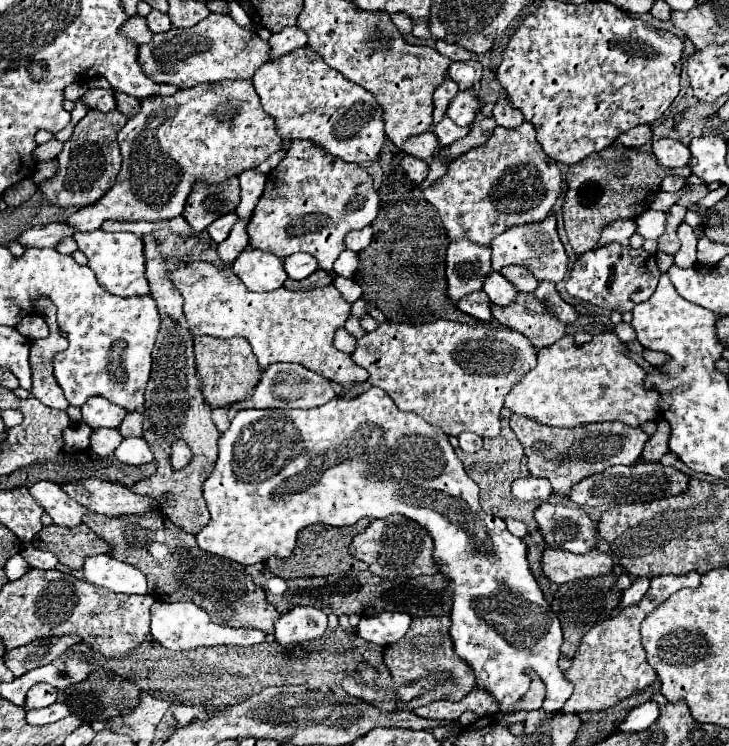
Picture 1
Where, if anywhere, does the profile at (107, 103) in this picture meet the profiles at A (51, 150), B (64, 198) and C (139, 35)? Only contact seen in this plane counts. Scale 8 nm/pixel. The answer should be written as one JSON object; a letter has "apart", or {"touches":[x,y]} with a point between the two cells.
{"A":"apart","B":{"touches":[101,111]},"C":"apart"}

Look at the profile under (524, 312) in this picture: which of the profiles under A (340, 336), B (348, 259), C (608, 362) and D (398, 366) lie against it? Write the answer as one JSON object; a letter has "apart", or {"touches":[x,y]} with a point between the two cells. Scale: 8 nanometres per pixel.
{"A":"apart","B":"apart","C":{"touches":[554,342]},"D":{"touches":[519,332]}}

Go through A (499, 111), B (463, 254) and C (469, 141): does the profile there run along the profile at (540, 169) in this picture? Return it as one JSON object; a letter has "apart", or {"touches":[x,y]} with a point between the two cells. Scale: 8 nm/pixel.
{"A":{"touches":[511,128]},"B":{"touches":[469,240]},"C":{"touches":[476,146]}}

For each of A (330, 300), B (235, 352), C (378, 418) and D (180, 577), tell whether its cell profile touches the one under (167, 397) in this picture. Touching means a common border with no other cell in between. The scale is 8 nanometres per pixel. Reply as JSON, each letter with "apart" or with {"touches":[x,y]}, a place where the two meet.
{"A":{"touches":[188,327]},"B":{"touches":[199,376]},"C":{"touches":[202,486]},"D":{"touches":[176,524]}}

